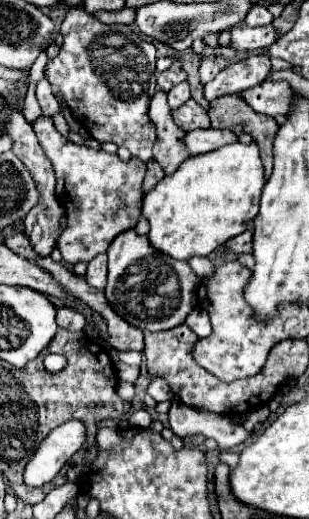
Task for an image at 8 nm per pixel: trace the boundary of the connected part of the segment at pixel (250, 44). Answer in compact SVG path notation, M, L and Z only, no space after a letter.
M238 25L230 29L230 47L234 51L254 51L262 47L270 47L276 41L276 31L272 25L266 27L248 27Z

